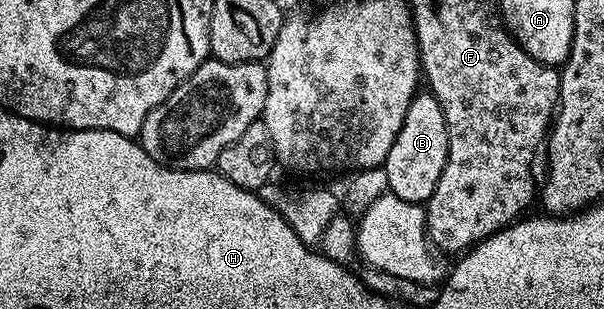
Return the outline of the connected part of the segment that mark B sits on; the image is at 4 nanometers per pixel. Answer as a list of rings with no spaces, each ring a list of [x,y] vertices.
[[[418,92],[407,107],[399,135],[395,135],[395,143],[391,143],[391,151],[383,166],[387,173],[388,192],[407,203],[428,203],[446,163],[447,119],[432,93]]]

